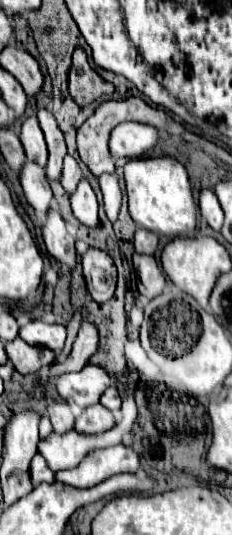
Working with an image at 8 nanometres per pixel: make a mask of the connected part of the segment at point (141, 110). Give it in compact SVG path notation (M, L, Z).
M128 97L128 99L120 99L120 101L106 101L102 103L96 113L78 129L78 135L76 135L76 141L78 141L78 153L82 157L82 161L88 165L88 169L100 177L102 173L114 173L114 157L108 149L108 141L110 141L110 131L120 125L120 123L126 123L126 121L136 121L136 123L146 123L146 125L152 125L156 129L164 129L172 135L184 135L188 139L188 131L176 123L166 111L162 109L154 109L150 107L146 101L142 101L140 97Z

